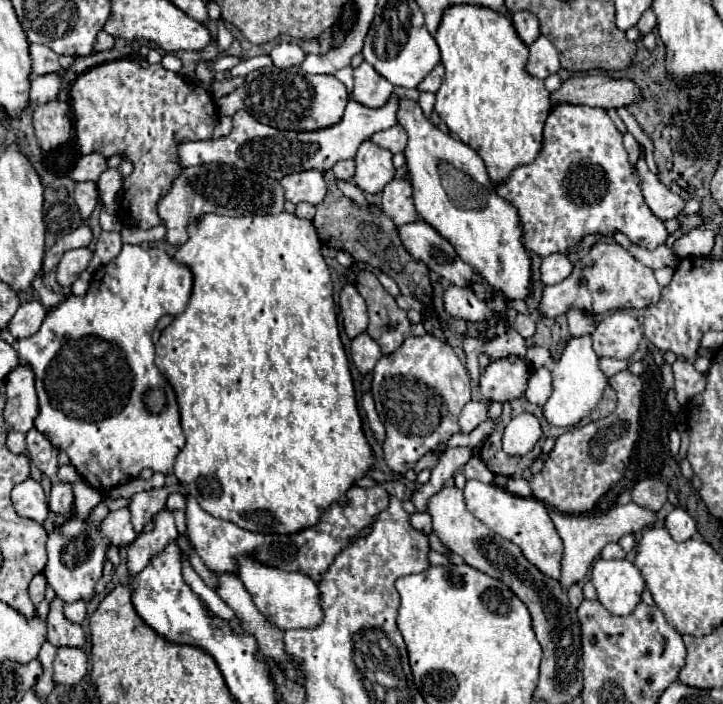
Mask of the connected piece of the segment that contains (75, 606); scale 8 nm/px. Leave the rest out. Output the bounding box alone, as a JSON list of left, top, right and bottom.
[64,601,86,623]

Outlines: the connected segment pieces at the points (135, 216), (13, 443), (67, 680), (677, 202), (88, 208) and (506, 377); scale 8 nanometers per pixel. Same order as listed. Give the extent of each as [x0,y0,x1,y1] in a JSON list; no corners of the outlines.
[[72,59,218,229],[8,433,26,453],[54,647,88,685],[636,147,686,221],[74,181,98,219],[480,357,530,401]]

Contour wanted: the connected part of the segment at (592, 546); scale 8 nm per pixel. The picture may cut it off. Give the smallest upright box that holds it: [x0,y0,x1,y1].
[550,501,658,587]

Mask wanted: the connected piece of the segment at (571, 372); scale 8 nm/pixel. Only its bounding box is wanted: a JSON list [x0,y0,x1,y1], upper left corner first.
[542,335,608,427]

